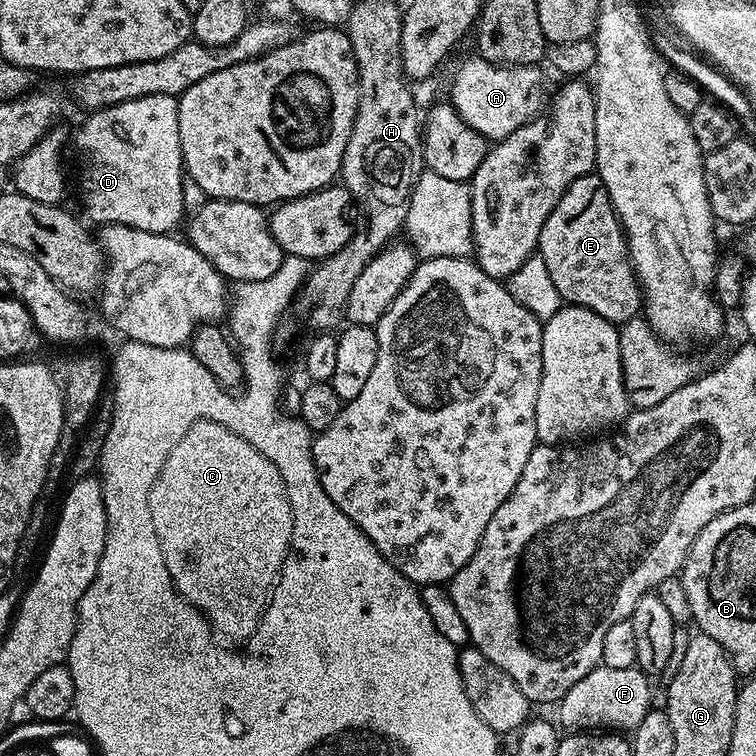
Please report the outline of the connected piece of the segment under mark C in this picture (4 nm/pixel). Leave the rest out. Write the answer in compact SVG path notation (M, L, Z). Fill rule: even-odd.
M200 420L177 442L174 450L170 450L170 454L150 490L148 505L150 506L150 518L154 521L154 534L158 534L162 558L166 562L166 570L170 570L172 584L180 591L184 599L189 600L193 606L204 613L204 619L208 621L217 637L225 636L229 640L227 643L232 646L243 645L255 634L257 626L260 625L260 618L264 615L264 609L268 607L268 598L280 575L280 567L284 565L284 560L290 555L292 511L290 510L290 498L286 498L286 486L282 482L282 474L278 474L276 467L261 452L254 450L254 446L250 446L250 442L246 442L226 426L213 420Z

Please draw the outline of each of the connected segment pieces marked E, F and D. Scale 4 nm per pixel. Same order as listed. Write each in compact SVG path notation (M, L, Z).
M589 174L579 176L577 180L570 182L562 198L558 198L558 206L550 210L550 218L546 218L542 226L538 255L542 262L546 262L546 270L558 290L561 301L592 310L615 326L634 318L641 311L642 293L639 284L636 283L636 271L628 258L628 239L624 236L624 227L616 217L610 194L600 176Z
M597 665L558 702L557 723L563 731L570 734L599 730L630 732L651 711L650 684L649 677L637 667L615 670L614 667Z
M154 94L146 98L134 98L130 102L118 102L109 108L95 109L84 120L84 125L76 132L76 148L80 151L80 156L84 159L84 208L88 211L90 219L96 226L105 224L121 224L130 226L134 230L146 230L147 232L163 232L172 234L177 231L176 227L180 224L180 219L186 215L184 206L184 184L182 177L185 175L184 159L182 158L182 142L178 138L178 106L179 99L166 94Z

